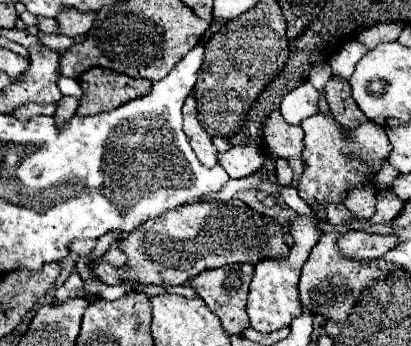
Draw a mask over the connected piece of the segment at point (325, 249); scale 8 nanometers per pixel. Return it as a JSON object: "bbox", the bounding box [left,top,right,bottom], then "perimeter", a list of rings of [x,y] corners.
{"bbox":[300,233,394,321],"perimeter":[[[326,233],[310,251],[308,261],[302,267],[300,277],[300,301],[304,309],[310,309],[312,313],[322,313],[334,321],[344,321],[348,317],[350,307],[356,303],[360,291],[368,287],[374,279],[384,279],[390,269],[394,269],[394,263],[384,263],[376,259],[356,261],[356,259],[344,259],[336,251],[336,235]]]}

